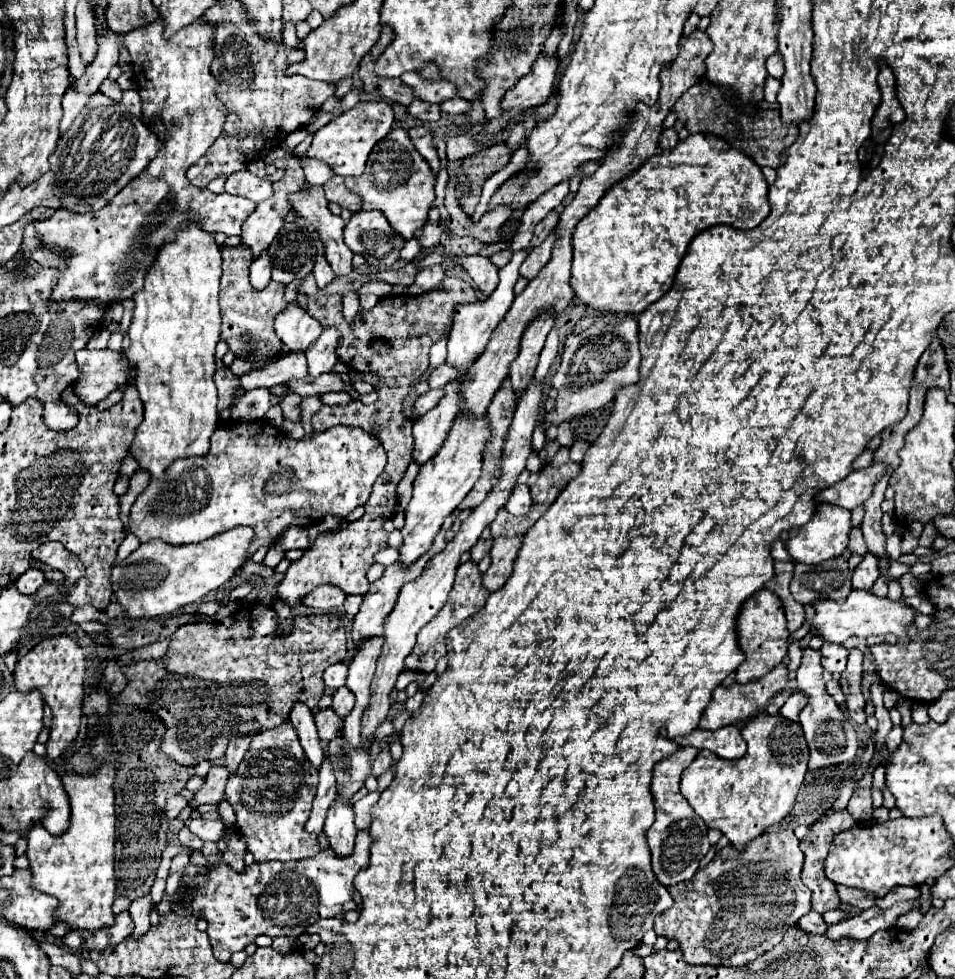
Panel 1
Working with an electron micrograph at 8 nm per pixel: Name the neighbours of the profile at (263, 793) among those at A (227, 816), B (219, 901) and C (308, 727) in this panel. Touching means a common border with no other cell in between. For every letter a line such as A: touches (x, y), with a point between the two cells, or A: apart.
A: touches (233, 810)
B: touches (288, 860)
C: touches (301, 746)

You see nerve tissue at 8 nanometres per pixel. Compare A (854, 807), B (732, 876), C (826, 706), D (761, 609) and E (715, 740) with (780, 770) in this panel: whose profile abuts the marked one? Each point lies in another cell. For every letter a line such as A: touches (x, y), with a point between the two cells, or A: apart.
A: apart
B: touches (751, 839)
C: touches (806, 743)
D: apart
E: touches (729, 759)

